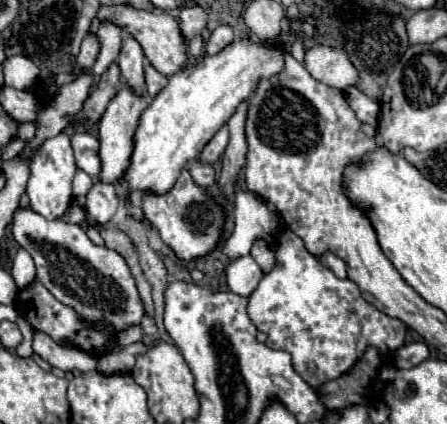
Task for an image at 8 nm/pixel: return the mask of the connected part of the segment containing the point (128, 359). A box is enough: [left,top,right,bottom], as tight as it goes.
[97,343,147,375]

